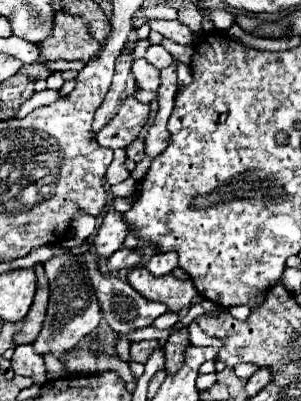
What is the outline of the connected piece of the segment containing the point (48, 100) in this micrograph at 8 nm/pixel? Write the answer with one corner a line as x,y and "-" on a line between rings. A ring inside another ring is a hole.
44,90
44,92
36,92
20,110
18,110
18,114
16,114
16,118
24,118
26,114
30,114
32,110
36,110
36,108
40,108
40,106
46,106
46,104
52,104
54,100
58,100
60,98
60,94
58,94
58,90

